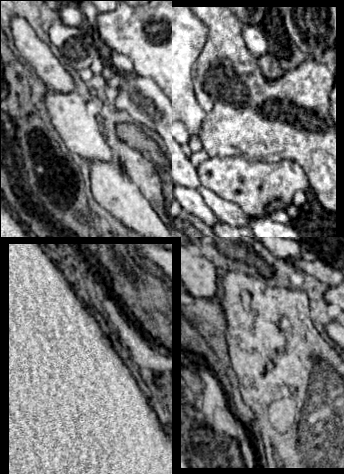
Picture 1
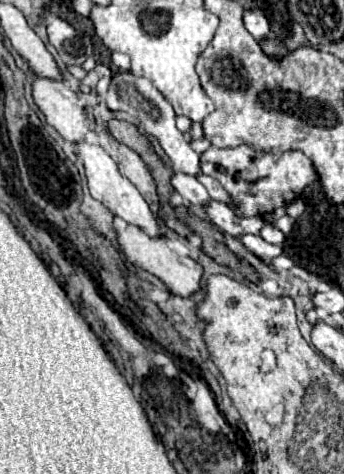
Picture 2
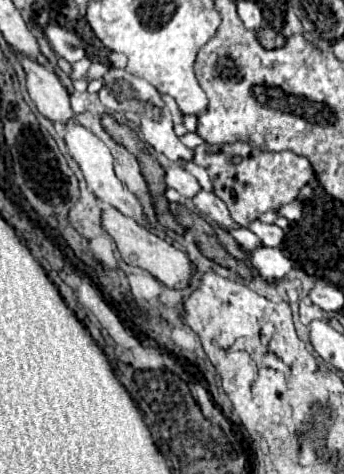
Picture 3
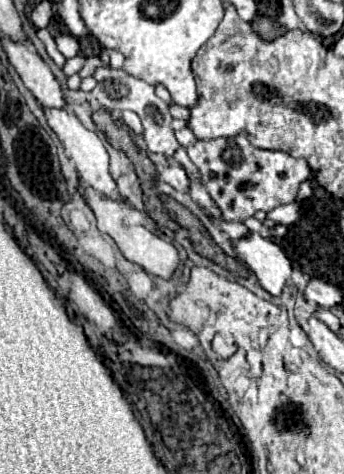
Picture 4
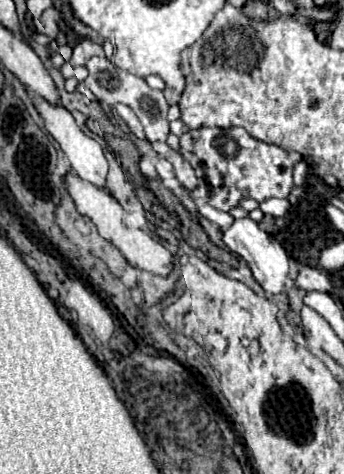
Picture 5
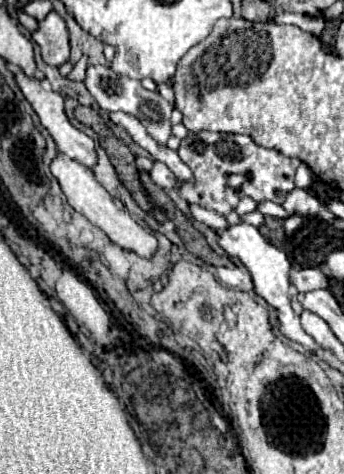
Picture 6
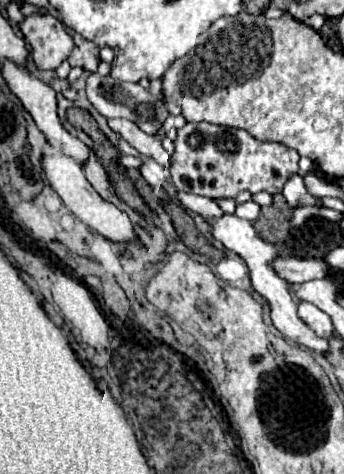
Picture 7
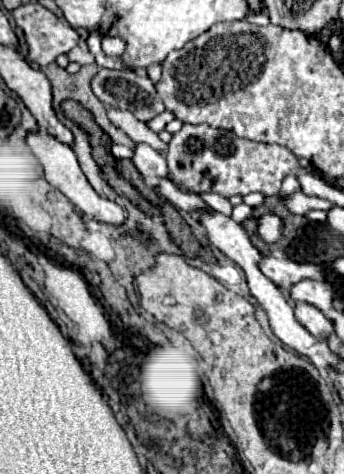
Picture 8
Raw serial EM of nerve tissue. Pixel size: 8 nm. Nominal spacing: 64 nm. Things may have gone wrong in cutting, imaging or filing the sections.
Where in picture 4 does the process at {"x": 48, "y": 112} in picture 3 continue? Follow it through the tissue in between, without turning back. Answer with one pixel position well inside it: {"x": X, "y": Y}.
{"x": 37, "y": 76}

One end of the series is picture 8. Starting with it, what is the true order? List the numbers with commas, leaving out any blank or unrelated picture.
8, 7, 6, 5, 4, 3, 2, 1

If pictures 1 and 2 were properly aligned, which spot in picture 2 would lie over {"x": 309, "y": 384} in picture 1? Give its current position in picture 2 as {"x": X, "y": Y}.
{"x": 300, "y": 391}

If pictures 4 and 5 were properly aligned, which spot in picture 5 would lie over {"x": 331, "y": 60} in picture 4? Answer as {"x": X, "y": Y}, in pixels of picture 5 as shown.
{"x": 327, "y": 53}

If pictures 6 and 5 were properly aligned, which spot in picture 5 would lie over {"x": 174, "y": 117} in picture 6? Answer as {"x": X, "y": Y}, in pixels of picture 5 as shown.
{"x": 170, "y": 110}

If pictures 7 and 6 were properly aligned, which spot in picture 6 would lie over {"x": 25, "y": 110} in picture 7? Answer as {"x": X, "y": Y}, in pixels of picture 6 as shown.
{"x": 26, "y": 105}

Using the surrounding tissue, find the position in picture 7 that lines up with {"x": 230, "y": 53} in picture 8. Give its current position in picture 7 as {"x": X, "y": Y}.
{"x": 231, "y": 48}

